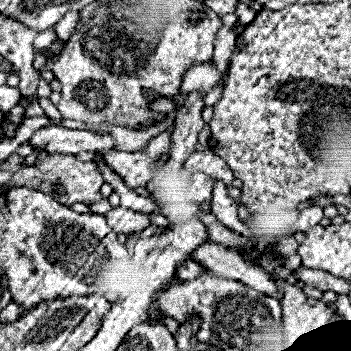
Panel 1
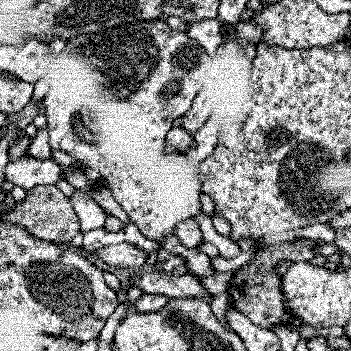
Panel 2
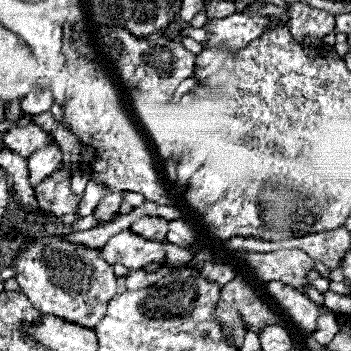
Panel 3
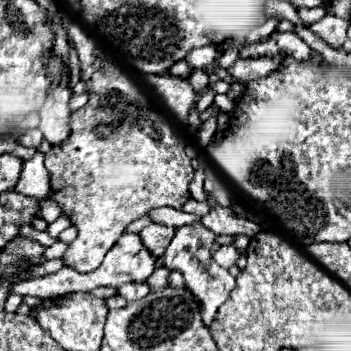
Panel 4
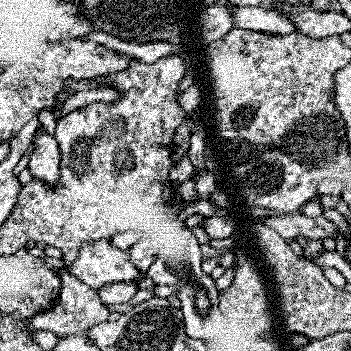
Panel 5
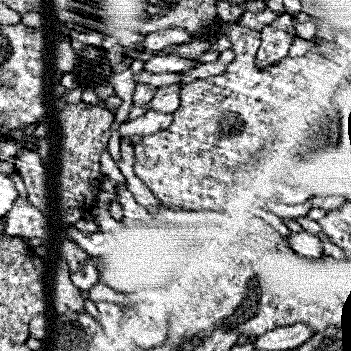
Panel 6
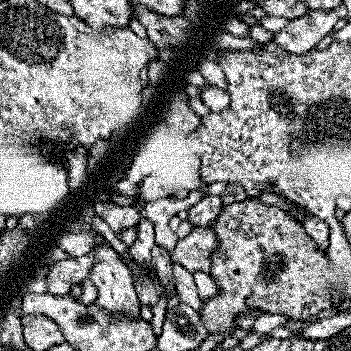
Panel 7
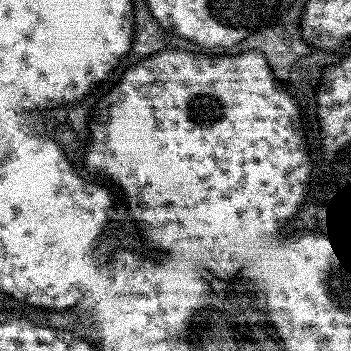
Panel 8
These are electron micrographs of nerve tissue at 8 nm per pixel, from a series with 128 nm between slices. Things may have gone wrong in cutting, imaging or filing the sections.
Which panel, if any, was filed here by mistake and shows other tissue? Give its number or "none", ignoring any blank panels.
8

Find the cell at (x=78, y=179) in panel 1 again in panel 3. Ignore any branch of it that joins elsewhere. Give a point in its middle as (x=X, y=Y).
(x=53, y=193)

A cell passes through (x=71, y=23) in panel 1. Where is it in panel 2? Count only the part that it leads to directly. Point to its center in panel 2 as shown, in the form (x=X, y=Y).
(x=43, y=86)

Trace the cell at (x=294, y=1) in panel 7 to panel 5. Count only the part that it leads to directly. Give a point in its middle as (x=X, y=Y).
(x=268, y=91)

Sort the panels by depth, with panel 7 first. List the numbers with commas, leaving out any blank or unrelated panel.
7, 6, 5, 4, 3, 2, 1

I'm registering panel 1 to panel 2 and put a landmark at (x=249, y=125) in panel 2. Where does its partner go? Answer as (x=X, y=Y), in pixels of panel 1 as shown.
(x=258, y=86)

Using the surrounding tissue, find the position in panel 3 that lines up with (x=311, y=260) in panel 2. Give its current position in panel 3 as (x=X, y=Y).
(x=286, y=276)

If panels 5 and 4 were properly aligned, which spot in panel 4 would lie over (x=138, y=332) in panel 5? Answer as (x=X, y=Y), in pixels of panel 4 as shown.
(x=134, y=328)

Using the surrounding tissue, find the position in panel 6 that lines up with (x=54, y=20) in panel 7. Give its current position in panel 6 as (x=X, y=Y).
(x=3, y=35)

